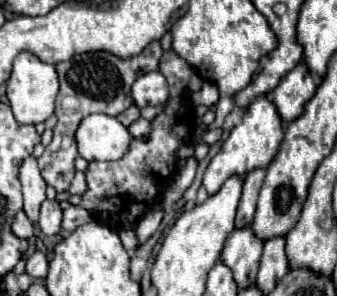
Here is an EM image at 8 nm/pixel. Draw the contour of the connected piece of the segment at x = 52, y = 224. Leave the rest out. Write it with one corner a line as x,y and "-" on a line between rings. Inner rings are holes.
44,200
42,202
38,226
46,236
58,234
62,230
62,208
56,200

